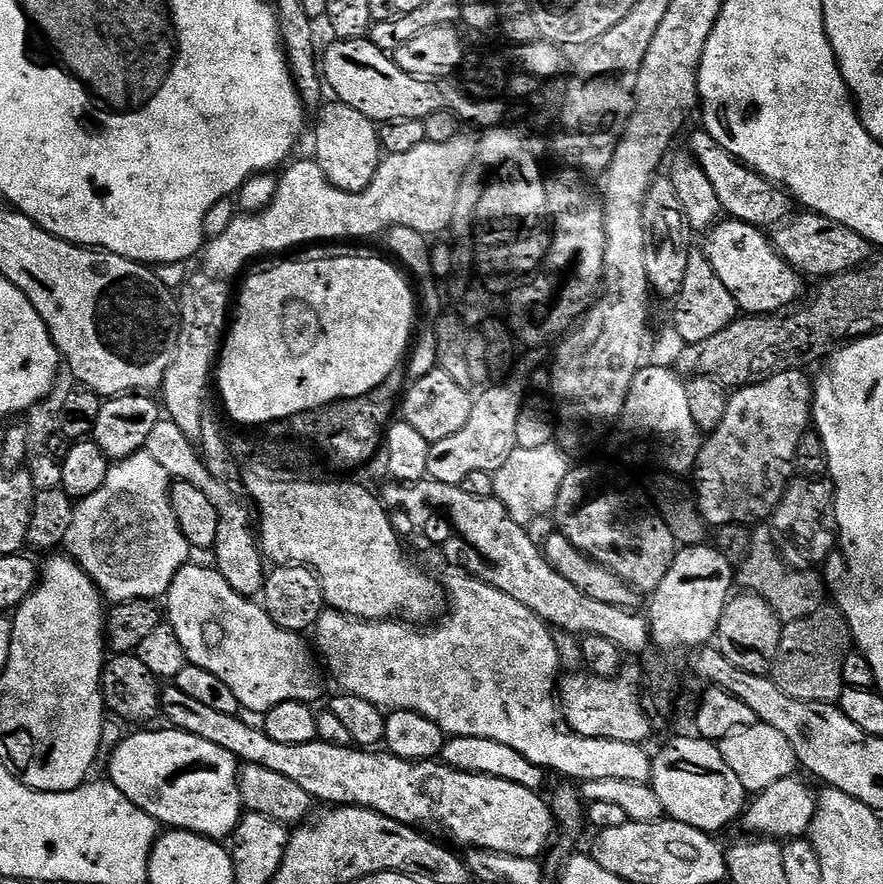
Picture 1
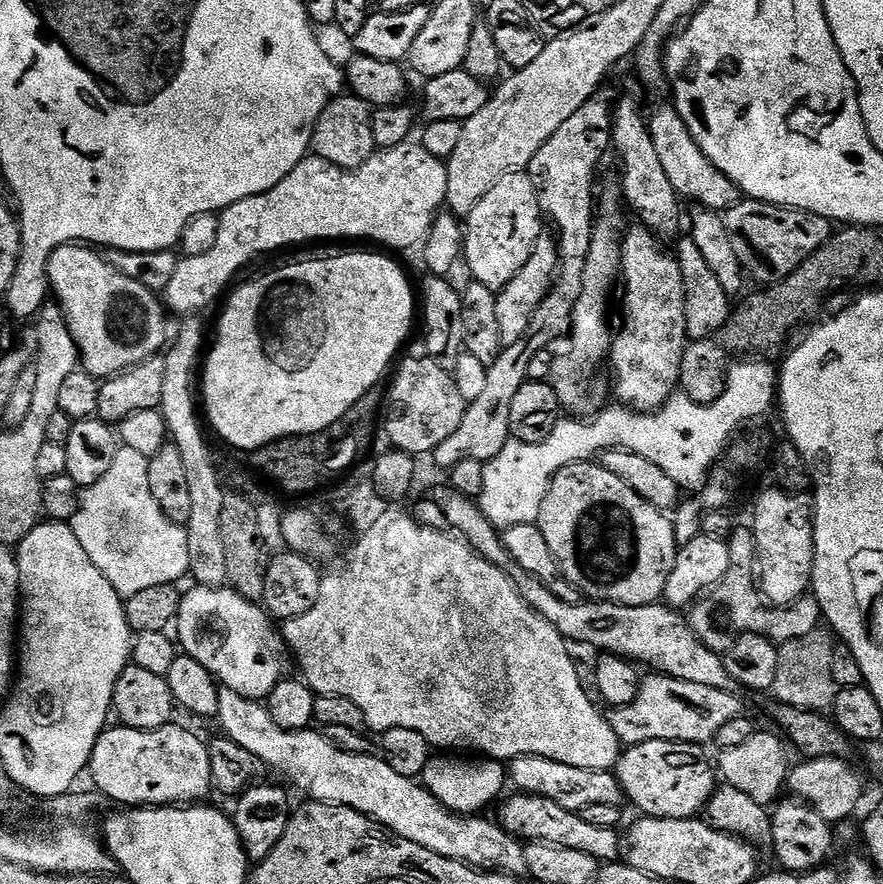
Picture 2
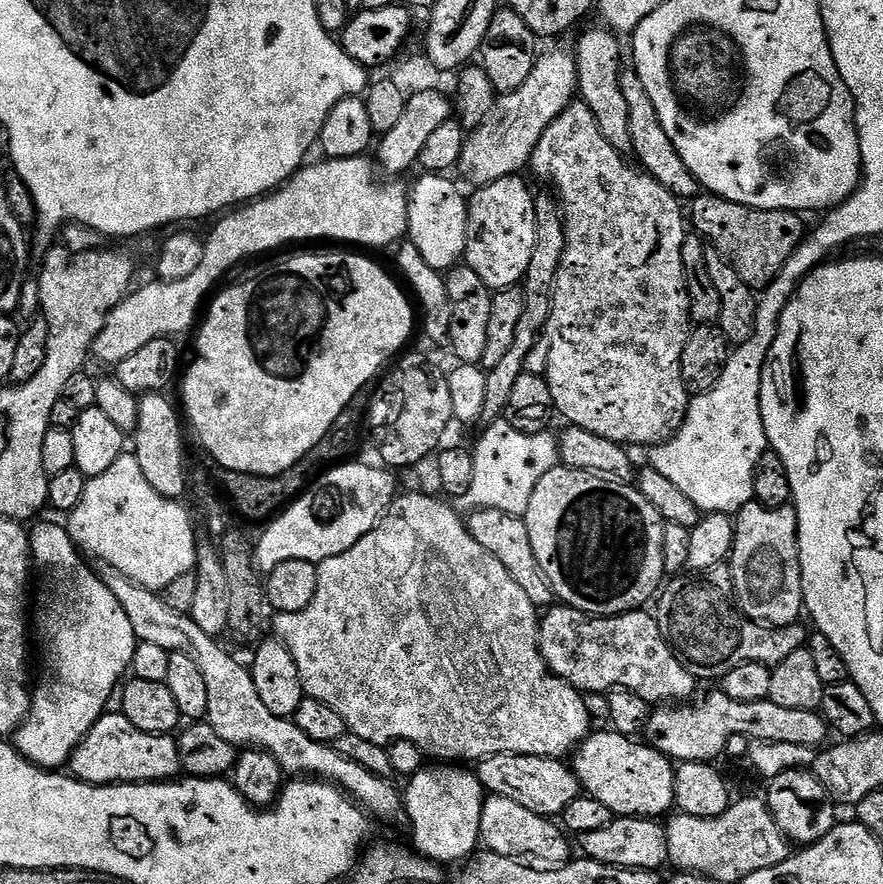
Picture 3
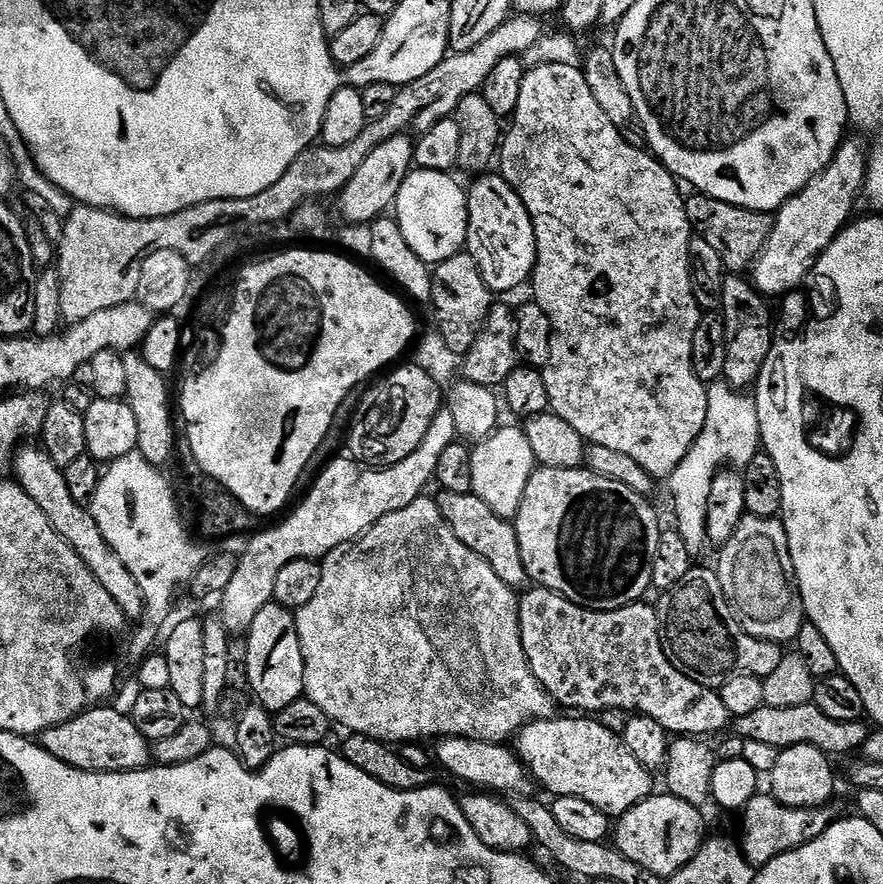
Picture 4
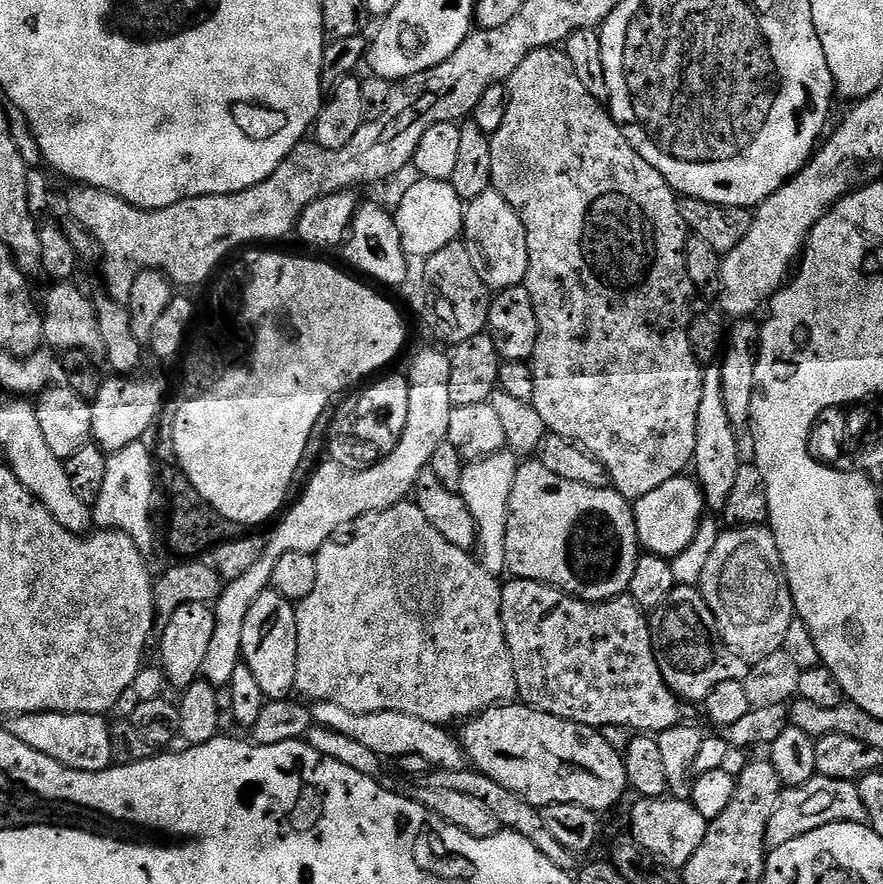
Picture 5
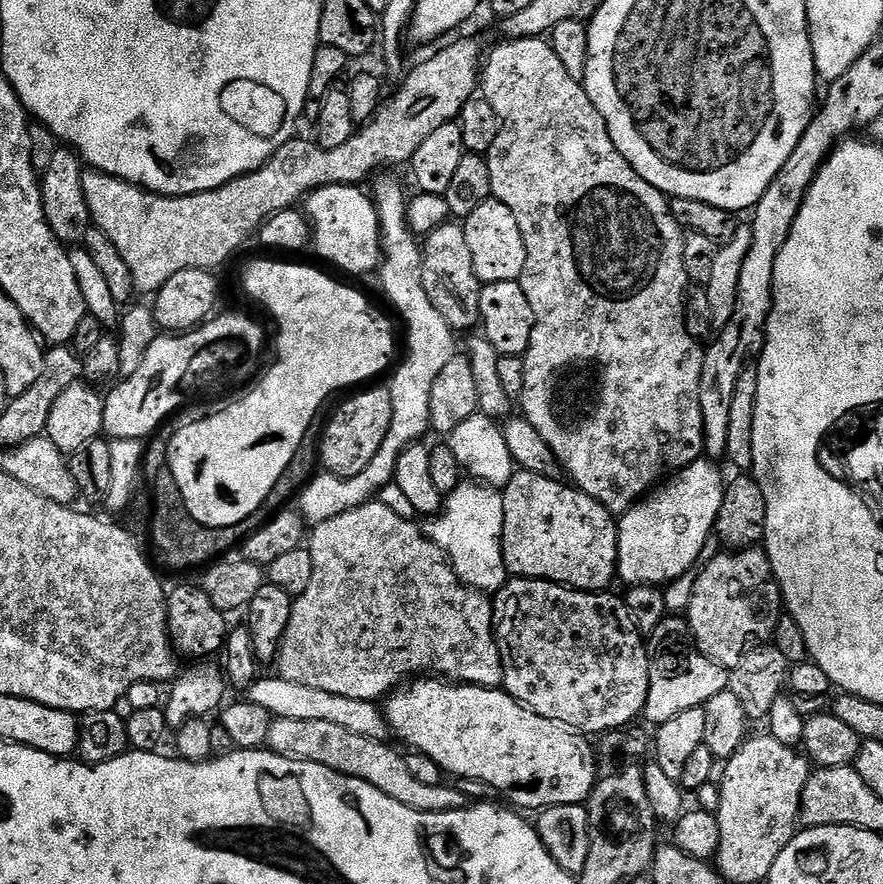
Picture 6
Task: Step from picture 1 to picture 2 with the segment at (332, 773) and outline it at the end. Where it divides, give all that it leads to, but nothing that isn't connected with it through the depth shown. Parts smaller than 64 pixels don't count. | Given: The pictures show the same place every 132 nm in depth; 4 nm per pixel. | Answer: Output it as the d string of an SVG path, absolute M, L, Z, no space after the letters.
M512 794L512 797L506 800L499 805L501 808L498 823L510 835L517 838L535 838L546 844L566 846L570 850L582 850L582 854L590 854L601 862L616 862L621 859L622 836L621 833L619 836L616 828L593 826L591 822L586 822L586 818L582 818L580 813L562 810L562 806L558 806L558 802L550 802L550 798Z

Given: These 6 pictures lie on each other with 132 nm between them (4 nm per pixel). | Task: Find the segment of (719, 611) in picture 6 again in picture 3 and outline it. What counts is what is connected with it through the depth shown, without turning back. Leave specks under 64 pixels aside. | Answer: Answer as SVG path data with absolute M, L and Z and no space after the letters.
M755 502L742 506L735 513L736 537L732 543L730 567L732 584L736 587L736 599L741 613L748 615L749 621L781 628L797 623L805 611L804 591L802 590L802 570L798 550L798 518L795 507L767 508Z

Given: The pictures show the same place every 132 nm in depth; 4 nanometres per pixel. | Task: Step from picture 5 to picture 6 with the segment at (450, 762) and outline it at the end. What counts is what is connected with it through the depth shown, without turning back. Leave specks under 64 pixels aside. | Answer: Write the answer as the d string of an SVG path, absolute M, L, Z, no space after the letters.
M278 674L265 675L247 689L247 699L262 706L275 719L290 718L301 722L331 722L351 730L353 734L362 734L362 738L374 738L387 741L390 736L388 720L384 717L379 703L358 698L342 698L342 694L329 694L327 690L317 690L314 686L305 686L298 682L284 680Z

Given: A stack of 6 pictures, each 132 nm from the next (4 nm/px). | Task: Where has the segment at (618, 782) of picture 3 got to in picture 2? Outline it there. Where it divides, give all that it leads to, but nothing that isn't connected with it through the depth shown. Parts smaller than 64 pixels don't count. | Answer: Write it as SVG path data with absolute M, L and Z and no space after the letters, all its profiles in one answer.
M665 740L625 747L614 771L627 803L632 803L637 813L663 820L690 820L703 813L704 805L718 787L717 769L704 752L707 751L699 744L679 744Z

